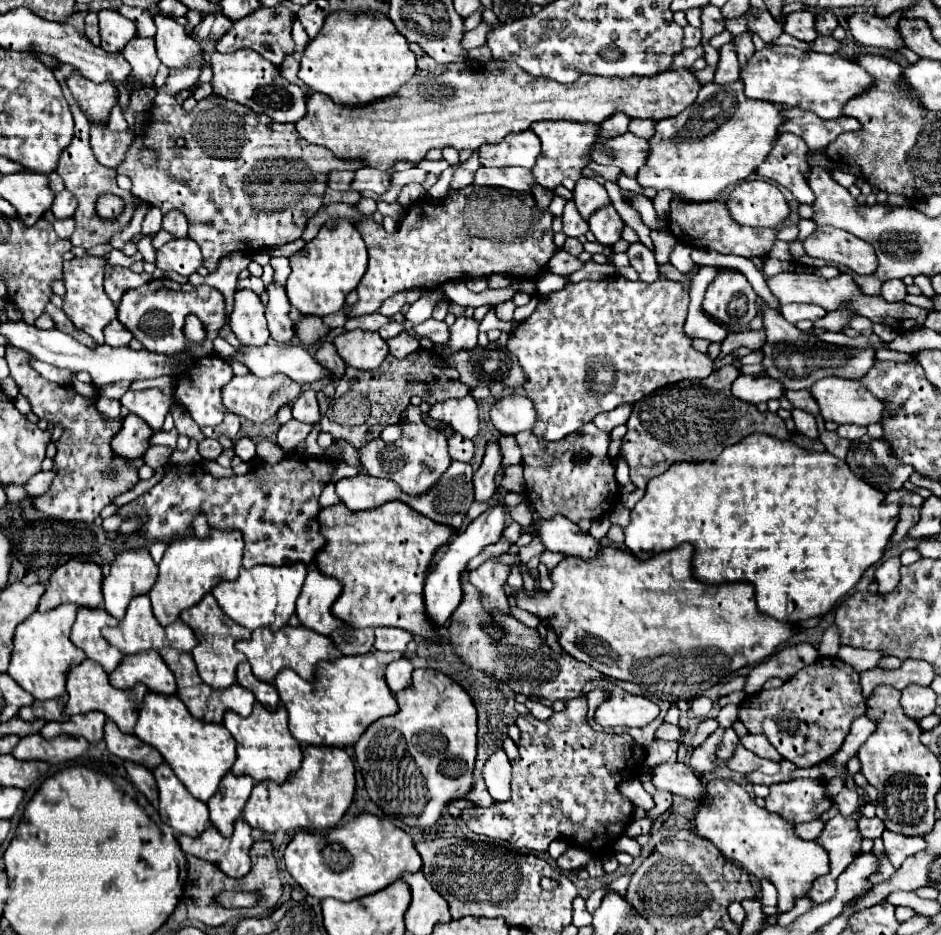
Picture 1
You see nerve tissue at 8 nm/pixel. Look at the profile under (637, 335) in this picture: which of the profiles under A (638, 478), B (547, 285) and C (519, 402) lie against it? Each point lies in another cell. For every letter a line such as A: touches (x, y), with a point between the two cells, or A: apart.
A: touches (672, 384)
B: touches (558, 290)
C: touches (535, 410)

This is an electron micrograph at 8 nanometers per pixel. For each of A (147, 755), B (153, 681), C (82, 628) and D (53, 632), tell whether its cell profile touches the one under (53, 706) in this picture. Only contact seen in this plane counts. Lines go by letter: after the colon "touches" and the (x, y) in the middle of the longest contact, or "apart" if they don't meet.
A: apart
B: apart
C: apart
D: touches (46, 699)

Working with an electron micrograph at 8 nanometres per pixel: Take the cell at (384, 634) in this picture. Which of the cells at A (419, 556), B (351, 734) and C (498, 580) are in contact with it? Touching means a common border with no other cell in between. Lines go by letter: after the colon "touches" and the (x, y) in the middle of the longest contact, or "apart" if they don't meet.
A: touches (397, 627)
B: touches (390, 651)
C: apart

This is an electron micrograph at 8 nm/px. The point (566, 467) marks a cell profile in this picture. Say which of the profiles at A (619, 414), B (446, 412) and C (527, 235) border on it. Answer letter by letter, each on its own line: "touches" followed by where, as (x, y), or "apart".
A: touches (599, 427)
B: apart
C: apart

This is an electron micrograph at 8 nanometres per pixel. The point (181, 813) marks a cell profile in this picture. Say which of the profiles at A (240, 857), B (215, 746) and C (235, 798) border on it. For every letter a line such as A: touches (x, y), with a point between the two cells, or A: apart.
A: touches (194, 837)
B: touches (183, 784)
C: touches (209, 813)

